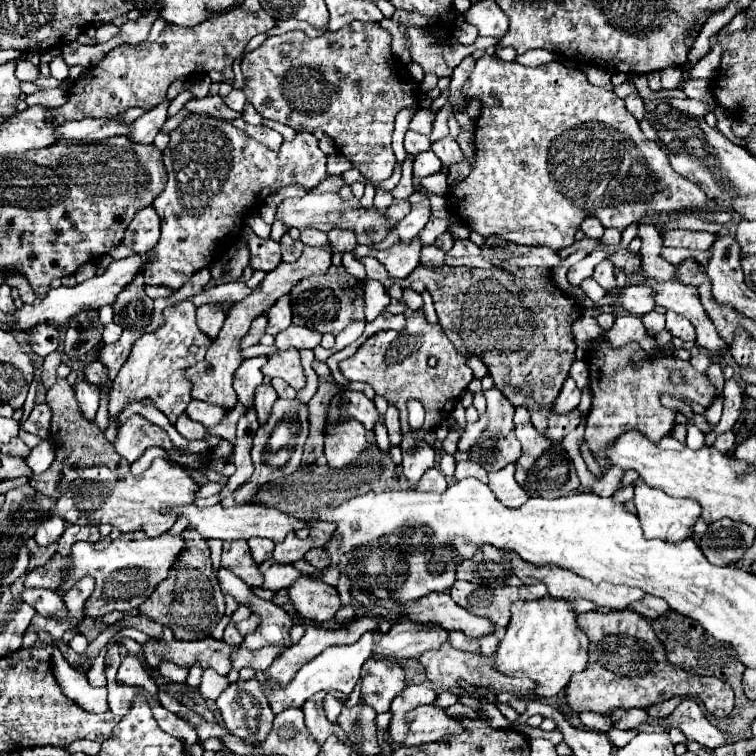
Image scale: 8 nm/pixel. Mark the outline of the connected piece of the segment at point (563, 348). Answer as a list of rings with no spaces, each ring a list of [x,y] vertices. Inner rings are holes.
[[[418,265],[408,279],[398,281],[402,287],[410,287],[412,281],[420,279],[428,293],[434,299],[434,307],[440,319],[440,325],[448,333],[448,339],[454,347],[464,353],[464,357],[480,357],[494,385],[510,399],[514,407],[526,407],[532,415],[532,425],[546,433],[548,415],[552,413],[552,405],[568,379],[570,367],[576,361],[576,343],[572,335],[572,323],[583,315],[583,307],[574,299],[560,291],[552,281],[552,269],[540,267],[524,267],[516,273],[510,273],[502,267],[486,267],[486,269],[468,269],[468,267],[424,267]]]

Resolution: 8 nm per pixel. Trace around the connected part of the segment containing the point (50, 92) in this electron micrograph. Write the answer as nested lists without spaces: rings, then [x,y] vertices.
[[[44,89],[44,91],[38,91],[34,95],[28,95],[26,97],[26,103],[32,107],[32,105],[42,105],[42,107],[58,107],[58,105],[64,105],[66,101],[66,91],[64,89]]]

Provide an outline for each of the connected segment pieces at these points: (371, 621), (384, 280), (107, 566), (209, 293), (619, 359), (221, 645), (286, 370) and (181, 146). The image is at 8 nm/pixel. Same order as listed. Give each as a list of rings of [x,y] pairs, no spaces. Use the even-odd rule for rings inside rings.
[[[362,615],[350,621],[346,627],[340,629],[322,629],[322,627],[308,627],[304,637],[286,649],[266,671],[268,677],[272,677],[280,685],[288,685],[292,677],[298,673],[302,665],[318,657],[324,649],[332,645],[352,645],[358,641],[360,635],[368,631],[378,631],[378,621],[374,617]]]
[[[366,255],[366,257],[356,257],[364,267],[366,267],[366,275],[370,277],[370,279],[376,279],[376,281],[380,281],[384,287],[388,287],[392,281],[388,279],[388,273],[386,273],[386,269],[384,269],[384,265],[378,261],[378,259],[374,259],[372,255]]]
[[[144,531],[122,533],[104,551],[96,551],[90,543],[84,543],[84,541],[74,543],[72,563],[64,571],[66,583],[62,585],[62,589],[58,593],[64,595],[66,591],[72,589],[72,585],[80,577],[92,575],[96,579],[96,589],[94,589],[92,597],[86,601],[86,615],[102,617],[112,611],[130,611],[134,607],[140,607],[154,593],[156,585],[160,585],[160,581],[164,581],[164,577],[168,577],[172,563],[184,551],[184,547],[186,547],[186,543],[184,543],[182,535],[164,533],[160,537],[148,537]]]
[[[238,281],[238,283],[218,285],[218,287],[210,287],[210,289],[206,289],[206,291],[200,291],[200,293],[196,293],[196,295],[192,295],[192,297],[190,297],[190,301],[192,301],[196,307],[200,307],[200,305],[204,305],[204,301],[212,301],[212,299],[216,299],[216,297],[232,299],[232,301],[236,303],[236,301],[244,299],[244,297],[246,297],[246,293],[250,295],[250,293],[252,293],[252,289],[244,287],[244,283],[242,283],[242,281]]]
[[[606,339],[594,341],[592,347],[592,363],[588,357],[590,365],[590,389],[592,389],[592,409],[586,419],[586,433],[584,439],[590,443],[590,451],[596,457],[600,467],[610,467],[606,447],[616,441],[626,431],[640,431],[644,433],[650,441],[658,443],[664,435],[670,433],[674,427],[674,417],[676,413],[660,405],[660,395],[668,393],[670,397],[682,399],[682,401],[692,401],[700,403],[702,407],[708,407],[716,399],[716,389],[708,381],[704,373],[694,371],[690,361],[680,361],[674,359],[666,353],[660,353],[654,359],[648,359],[640,369],[634,369],[630,355],[640,349],[638,343],[628,343],[626,347],[614,349]],[[670,371],[680,371],[684,375],[682,383],[672,383],[670,381]]]
[[[164,627],[160,639],[150,639],[142,651],[146,663],[152,669],[158,669],[158,665],[164,661],[172,661],[186,669],[192,669],[194,665],[200,665],[202,669],[214,669],[218,675],[226,677],[232,669],[230,653],[234,649],[224,641],[216,641],[212,637],[202,641],[188,641],[188,643],[178,641],[172,629]]]
[[[296,349],[280,351],[272,357],[268,357],[268,363],[264,365],[266,377],[280,377],[296,391],[306,385],[306,375],[300,365],[300,353]]]
[[[192,113],[178,125],[178,129],[170,133],[170,143],[164,149],[164,165],[168,171],[168,185],[154,201],[154,209],[162,221],[162,237],[154,247],[156,259],[148,263],[144,271],[144,281],[148,285],[162,283],[172,289],[180,289],[196,271],[208,267],[226,249],[230,249],[234,245],[238,223],[244,219],[246,211],[256,209],[270,193],[296,183],[312,189],[328,177],[326,155],[320,151],[318,139],[310,131],[296,133],[292,141],[284,141],[278,151],[272,151],[252,137],[244,135],[228,121],[214,119],[204,113]]]

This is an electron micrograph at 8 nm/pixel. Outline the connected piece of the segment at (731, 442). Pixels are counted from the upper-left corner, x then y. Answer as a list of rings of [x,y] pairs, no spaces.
[[[726,431],[726,433],[718,435],[716,441],[714,441],[714,447],[716,447],[720,453],[730,453],[730,451],[734,449],[734,445],[736,445],[736,435],[734,435],[732,431]]]

